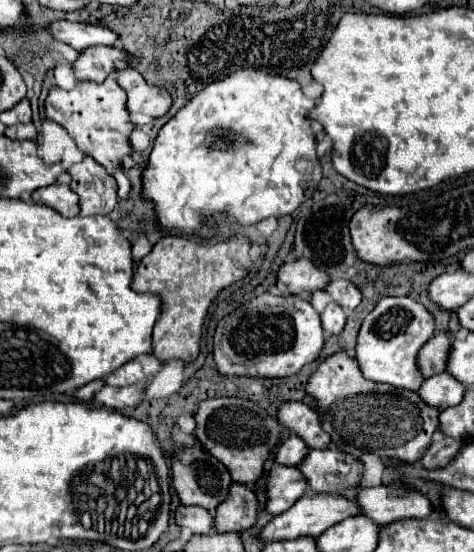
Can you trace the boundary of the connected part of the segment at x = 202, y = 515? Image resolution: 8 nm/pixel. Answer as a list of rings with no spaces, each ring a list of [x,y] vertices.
[[[178,507],[176,523],[180,527],[192,529],[196,535],[212,535],[214,529],[214,515],[202,507]]]

